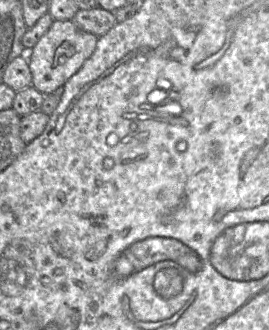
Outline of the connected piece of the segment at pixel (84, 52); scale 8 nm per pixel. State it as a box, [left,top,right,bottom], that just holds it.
[26,20,99,95]

